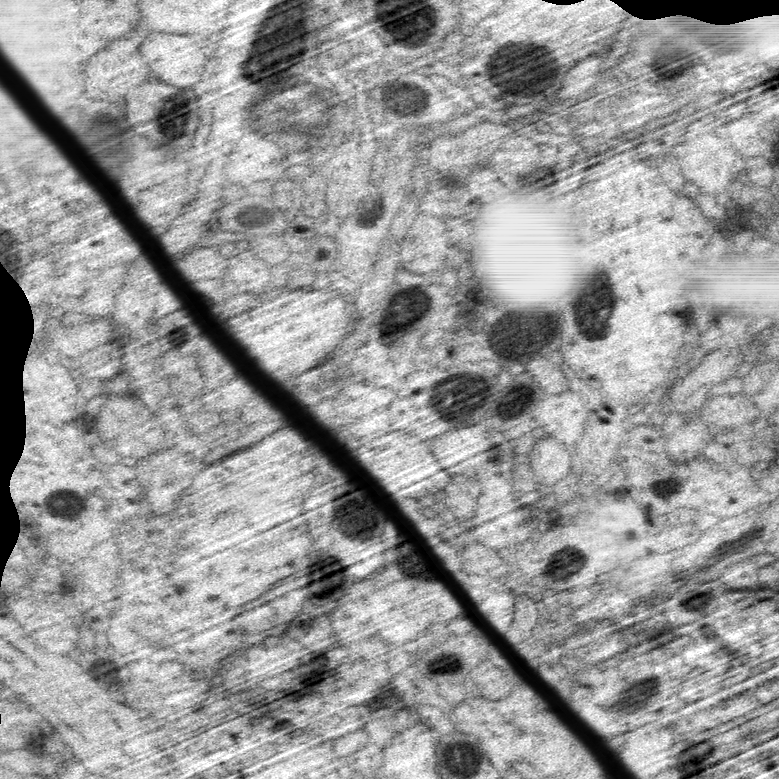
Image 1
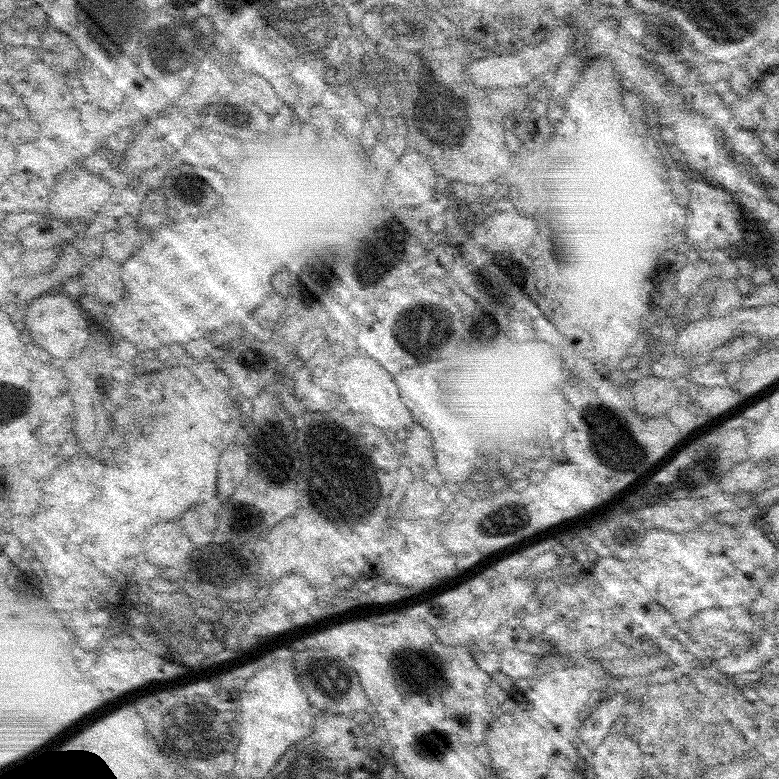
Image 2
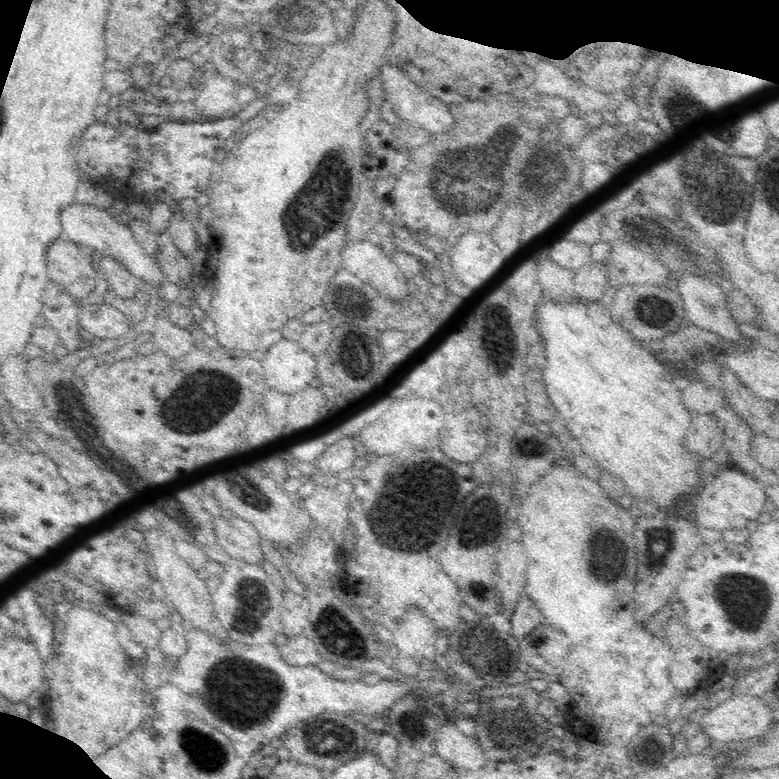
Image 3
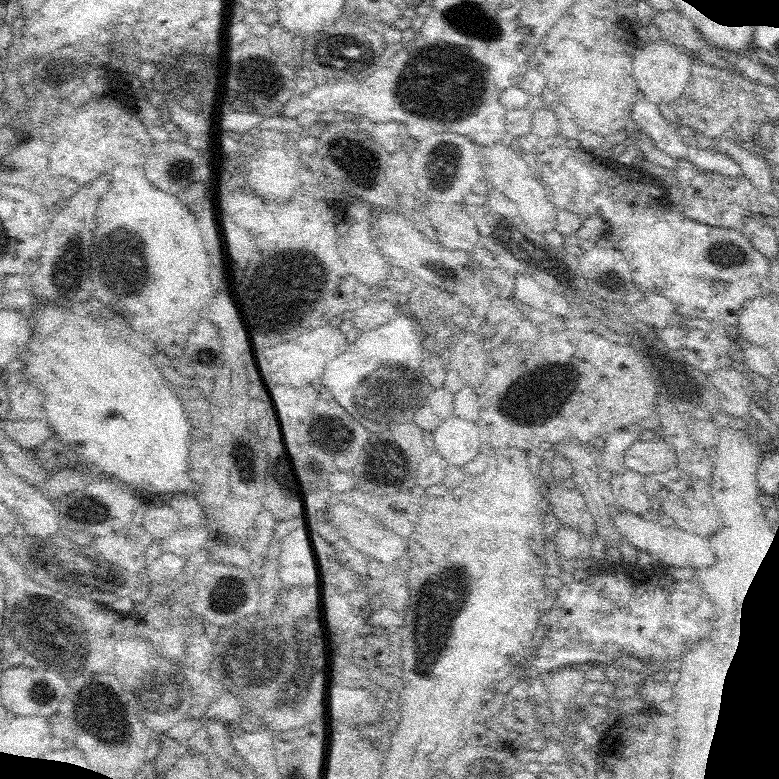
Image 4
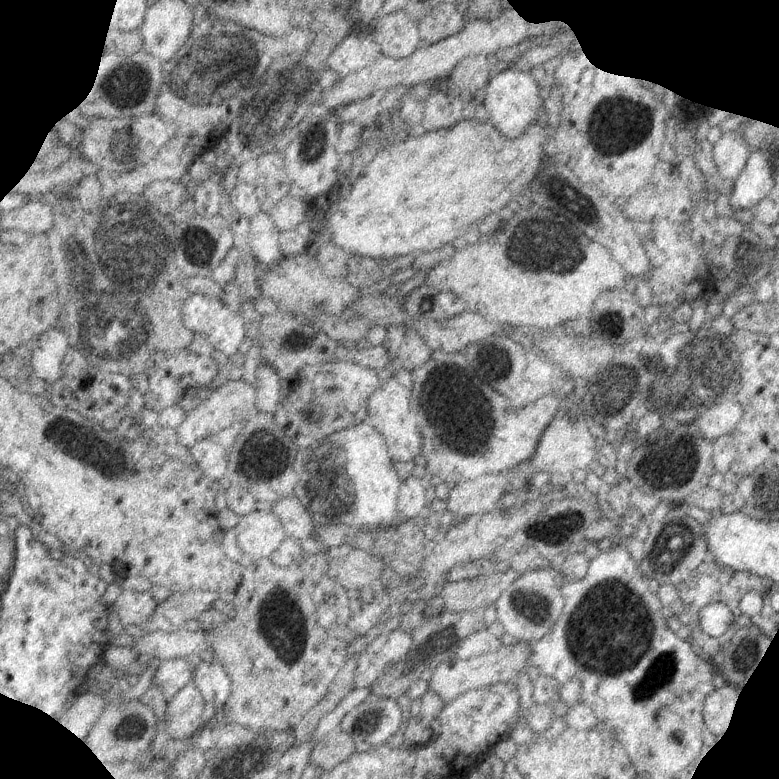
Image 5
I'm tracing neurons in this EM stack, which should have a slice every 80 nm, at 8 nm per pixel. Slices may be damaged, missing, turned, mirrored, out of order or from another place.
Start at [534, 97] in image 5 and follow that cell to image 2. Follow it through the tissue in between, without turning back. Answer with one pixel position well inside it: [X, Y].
[55, 323]

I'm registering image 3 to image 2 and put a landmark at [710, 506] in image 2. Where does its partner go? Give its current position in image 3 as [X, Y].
[52, 449]

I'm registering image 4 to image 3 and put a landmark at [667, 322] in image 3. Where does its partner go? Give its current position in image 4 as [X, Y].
[76, 496]

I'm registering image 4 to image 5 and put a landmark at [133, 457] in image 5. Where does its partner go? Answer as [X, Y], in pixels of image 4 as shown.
[425, 590]

